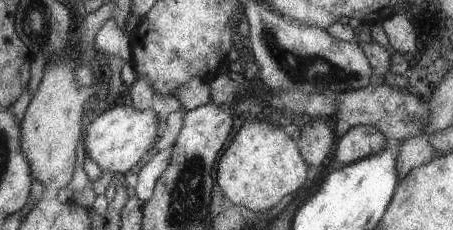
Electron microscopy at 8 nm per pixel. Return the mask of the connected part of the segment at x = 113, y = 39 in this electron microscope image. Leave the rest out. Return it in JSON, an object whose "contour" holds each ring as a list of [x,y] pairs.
{"contour":[[[114,20],[102,24],[100,33],[94,36],[93,48],[103,56],[104,64],[110,56],[120,58],[124,63],[130,62],[130,42],[127,33],[122,31]]]}

